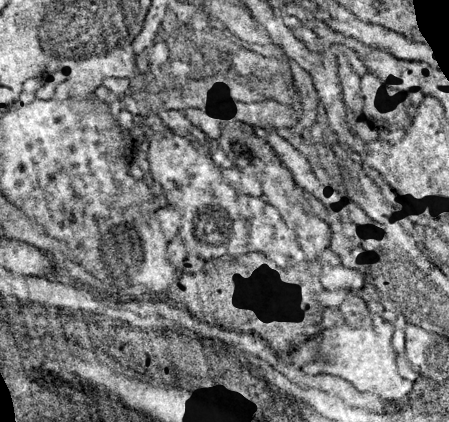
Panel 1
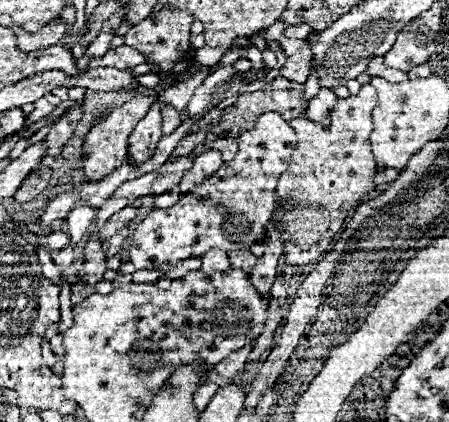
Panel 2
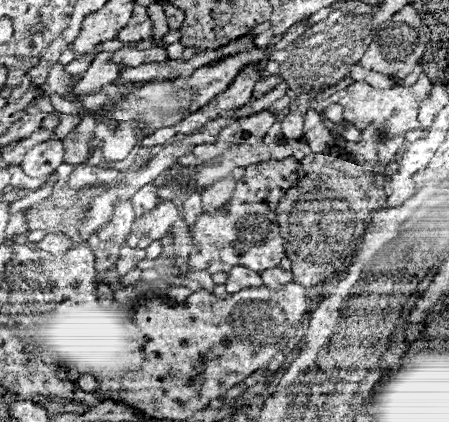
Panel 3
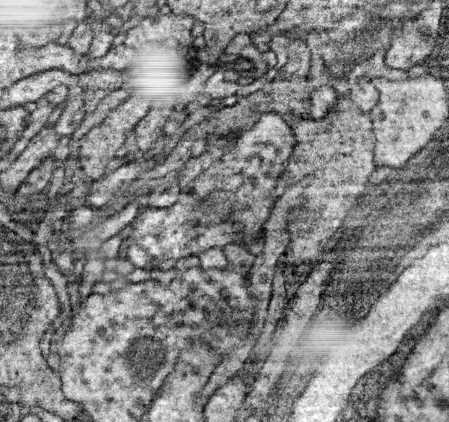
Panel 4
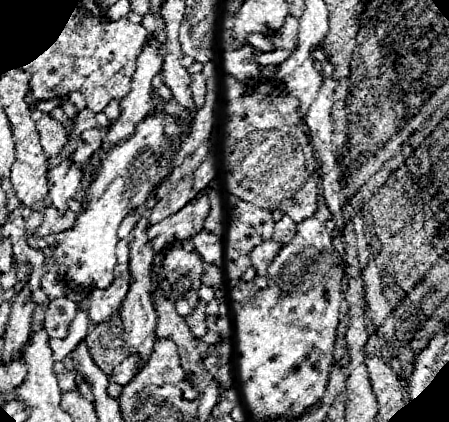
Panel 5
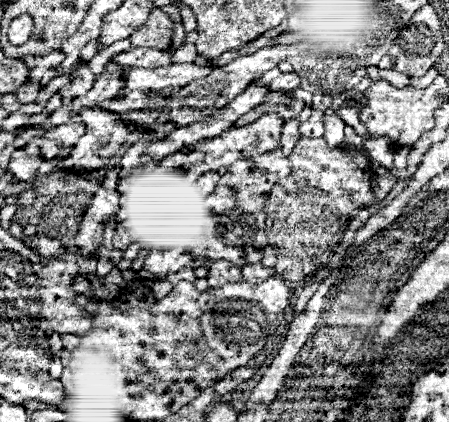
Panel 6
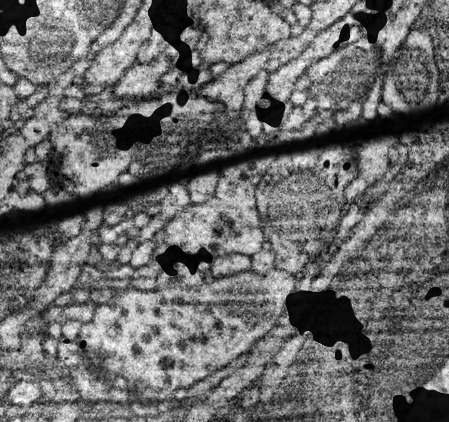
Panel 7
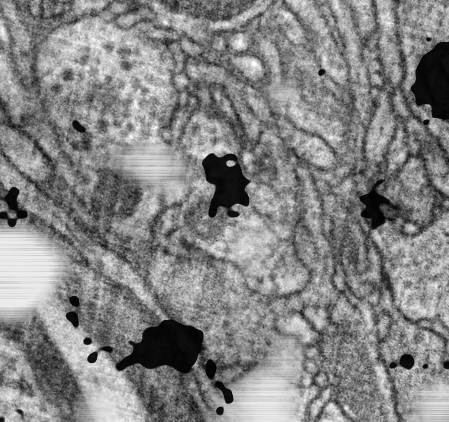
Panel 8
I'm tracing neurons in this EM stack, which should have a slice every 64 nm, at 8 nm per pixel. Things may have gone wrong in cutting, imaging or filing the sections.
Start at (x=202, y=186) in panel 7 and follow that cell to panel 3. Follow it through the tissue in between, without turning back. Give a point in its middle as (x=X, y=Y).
(x=219, y=194)

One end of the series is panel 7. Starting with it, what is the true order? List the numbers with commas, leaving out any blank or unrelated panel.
7, 5, 3, 6, 1, 8, 2, 4

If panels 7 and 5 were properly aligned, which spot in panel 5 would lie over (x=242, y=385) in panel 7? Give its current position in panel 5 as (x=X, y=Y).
(x=363, y=326)

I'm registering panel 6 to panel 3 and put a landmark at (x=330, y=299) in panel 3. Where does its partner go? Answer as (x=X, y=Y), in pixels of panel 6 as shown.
(x=314, y=297)

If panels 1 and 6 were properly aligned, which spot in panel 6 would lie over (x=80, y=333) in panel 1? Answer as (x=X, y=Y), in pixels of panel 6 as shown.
(x=306, y=382)

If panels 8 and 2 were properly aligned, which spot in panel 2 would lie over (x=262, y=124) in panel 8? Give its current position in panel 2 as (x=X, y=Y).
(x=131, y=196)

